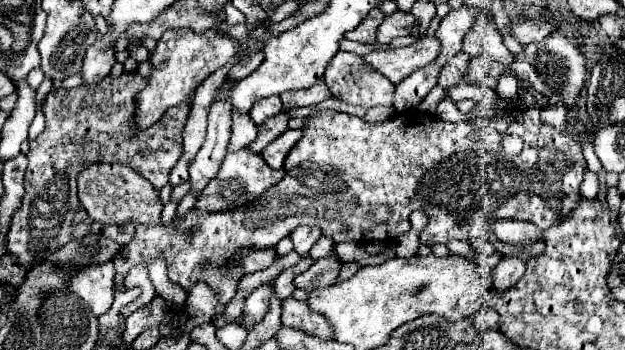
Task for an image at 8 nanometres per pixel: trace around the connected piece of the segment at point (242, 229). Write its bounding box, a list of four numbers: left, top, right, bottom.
[77,106,593,304]

